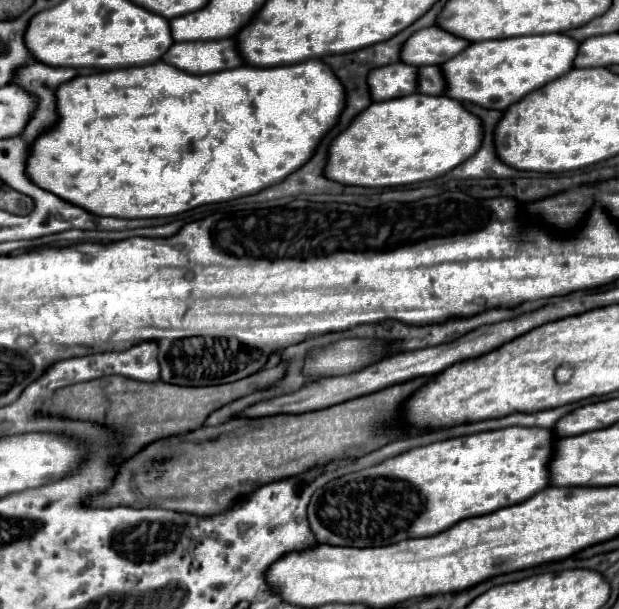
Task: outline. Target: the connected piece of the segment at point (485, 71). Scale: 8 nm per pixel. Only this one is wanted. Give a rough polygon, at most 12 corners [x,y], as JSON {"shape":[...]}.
{"shape":[[566,34],[470,44],[446,96],[502,112],[572,68]]}

